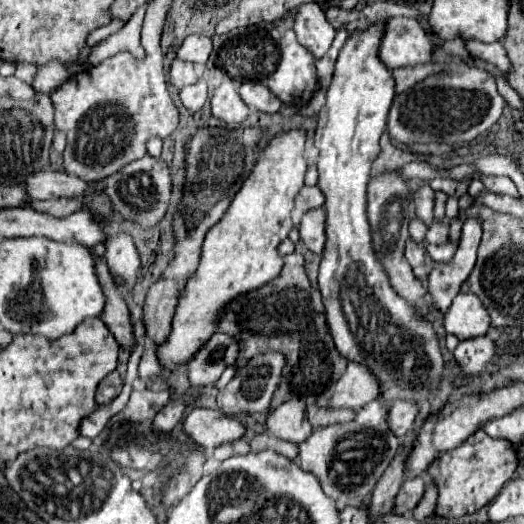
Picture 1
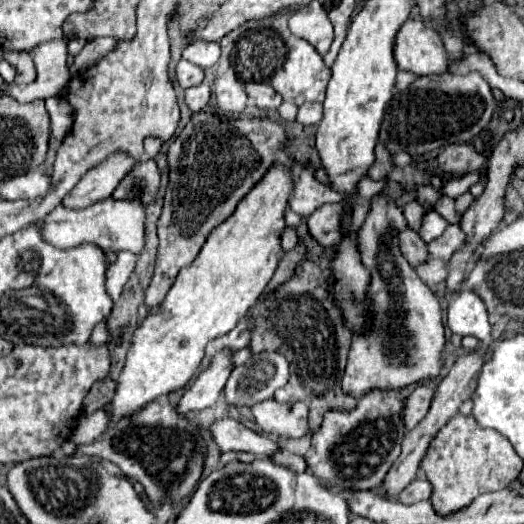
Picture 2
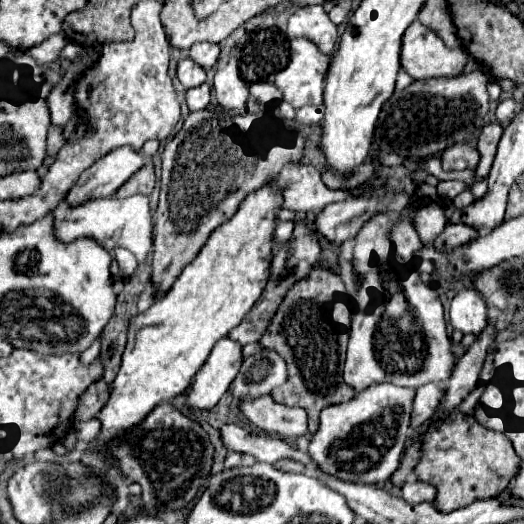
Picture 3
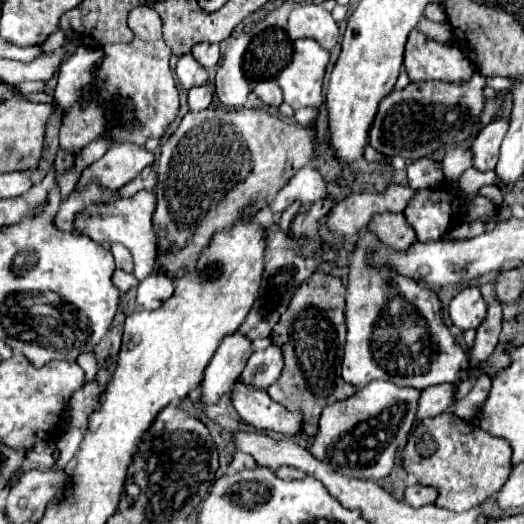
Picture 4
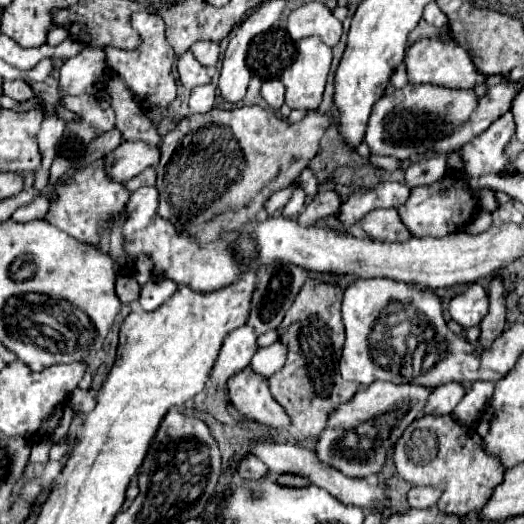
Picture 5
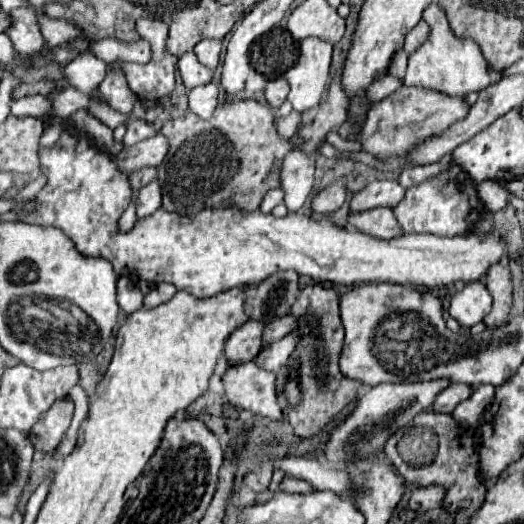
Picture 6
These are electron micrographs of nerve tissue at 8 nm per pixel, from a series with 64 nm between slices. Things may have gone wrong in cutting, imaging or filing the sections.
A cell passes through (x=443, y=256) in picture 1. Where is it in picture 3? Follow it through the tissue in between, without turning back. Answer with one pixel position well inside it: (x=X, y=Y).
(x=455, y=235)

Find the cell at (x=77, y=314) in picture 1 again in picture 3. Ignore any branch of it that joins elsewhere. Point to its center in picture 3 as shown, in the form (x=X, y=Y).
(x=23, y=263)

